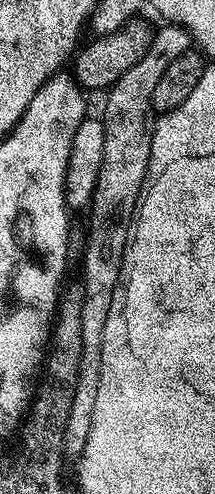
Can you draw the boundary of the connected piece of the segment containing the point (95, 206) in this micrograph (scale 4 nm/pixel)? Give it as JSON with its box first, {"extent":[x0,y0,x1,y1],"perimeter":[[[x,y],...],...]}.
{"extent":[64,22,194,453],"perimeter":[[[165,22],[164,27],[155,28],[150,45],[138,61],[118,81],[113,87],[108,88],[104,103],[104,115],[102,122],[106,133],[106,149],[102,157],[102,169],[98,173],[98,181],[94,185],[92,202],[87,208],[88,215],[88,240],[84,243],[84,276],[82,282],[86,301],[82,305],[82,351],[83,358],[80,361],[82,378],[80,384],[76,386],[76,396],[74,405],[70,409],[70,417],[66,425],[64,434],[64,445],[69,452],[79,453],[83,451],[86,441],[90,437],[90,421],[94,417],[94,397],[98,397],[98,385],[100,384],[100,356],[97,354],[98,340],[106,329],[106,317],[110,313],[110,305],[114,301],[114,289],[118,289],[118,281],[122,273],[122,257],[126,253],[126,245],[130,241],[132,234],[132,224],[136,218],[136,202],[140,199],[140,194],[144,191],[144,178],[150,165],[150,145],[152,144],[152,128],[154,126],[154,112],[152,110],[152,98],[154,89],[158,85],[162,73],[166,73],[173,61],[178,61],[182,53],[193,50],[194,44],[191,35],[185,27],[180,27],[176,23]]]}

